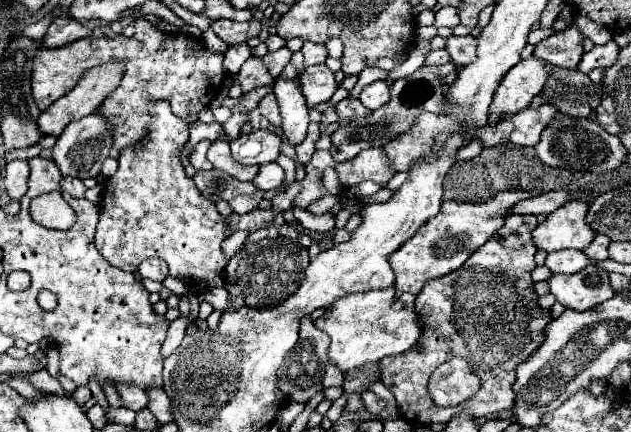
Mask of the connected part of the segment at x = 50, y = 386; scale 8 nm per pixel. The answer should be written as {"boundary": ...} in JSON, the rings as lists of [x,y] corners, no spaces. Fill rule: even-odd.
{"boundary":[[[39,370],[39,372],[33,372],[27,376],[27,382],[35,388],[35,390],[41,390],[41,392],[49,392],[49,394],[59,394],[59,396],[69,396],[59,380],[55,380],[47,370]]]}

